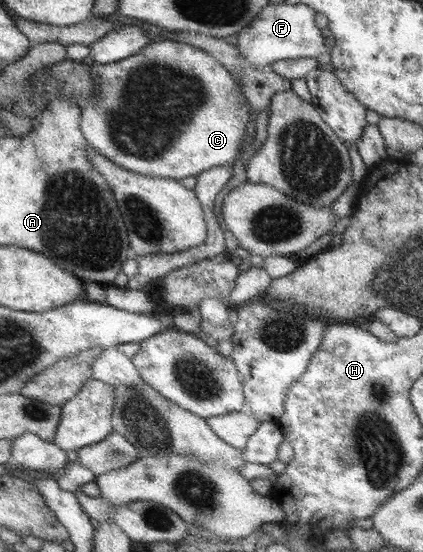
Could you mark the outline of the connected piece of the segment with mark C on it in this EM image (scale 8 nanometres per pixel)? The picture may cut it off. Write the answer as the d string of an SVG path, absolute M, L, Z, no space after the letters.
M174 40L151 41L144 49L141 49L140 53L126 59L109 64L93 63L91 72L95 75L95 95L91 97L91 101L83 106L80 125L87 143L106 159L122 166L125 170L128 169L146 177L166 177L174 180L185 177L196 178L200 172L207 172L208 169L234 162L236 155L238 155L240 141L247 131L247 125L250 121L248 112L251 107L245 96L240 92L240 86L236 84L232 74L209 53L195 48L193 45L175 42Z

